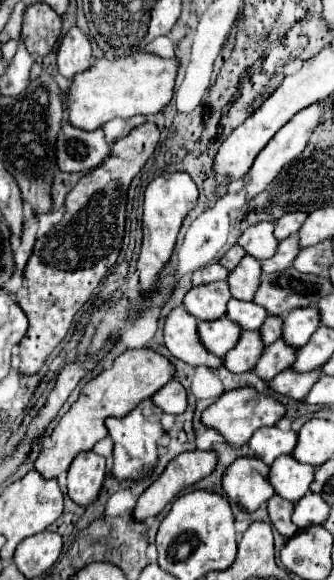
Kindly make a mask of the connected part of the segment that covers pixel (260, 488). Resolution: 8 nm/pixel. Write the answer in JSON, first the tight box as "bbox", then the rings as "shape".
{"bbox":[222,457,274,511],"shape":[[[238,457],[226,469],[222,487],[228,499],[240,503],[246,511],[256,511],[274,495],[268,481],[268,465],[256,457]]]}

